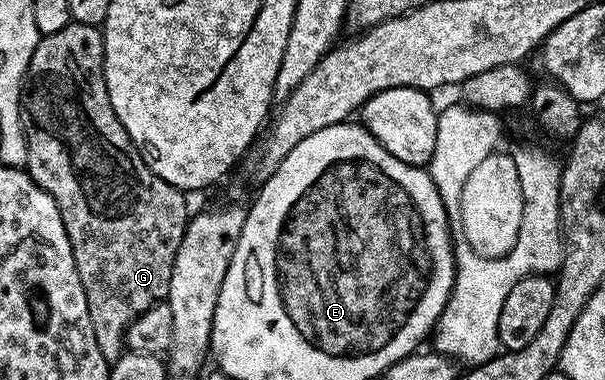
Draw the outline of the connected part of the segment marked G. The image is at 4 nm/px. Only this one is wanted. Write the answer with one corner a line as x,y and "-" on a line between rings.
71,21
67,24
67,28
59,28
59,32
44,35
31,56
31,64
25,73
23,90
27,96
22,97
21,100
21,119
23,120
23,132
25,133
27,148
29,149
25,166
27,167
28,174
35,180
35,184
39,184
39,188
43,188
43,192
47,192
51,196
51,200
55,200
55,204
59,208
59,216
63,216
63,228
67,228
67,236
71,240
71,252
75,256
75,268
79,272
79,280
83,284
83,292
87,296
87,312
91,316
91,328
95,332
95,344
99,344
99,352
103,352
106,362
112,364
116,362
120,354
126,349
125,334
129,331
129,327
133,325
137,317
143,312
150,310
152,306
156,306
158,302
164,300
167,296
169,285
171,284
171,268
175,268
175,252
179,252
179,244
183,240
185,230
189,226
191,209
189,210
188,204
185,203
186,195
182,191
176,190
174,186
167,184
167,180
155,176
155,172
151,172
151,168
147,168
147,164
143,160
143,156
135,148
131,136
127,136
127,128
123,128
123,124
119,124
119,116
115,116
115,108
111,108
111,96
107,96
107,84
105,83
105,35
98,27

